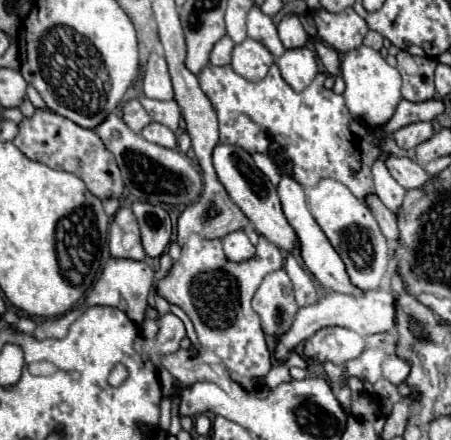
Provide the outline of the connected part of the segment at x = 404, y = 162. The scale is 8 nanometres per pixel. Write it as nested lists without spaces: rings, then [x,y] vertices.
[[[390,156],[386,160],[386,166],[390,170],[390,174],[394,176],[394,180],[404,186],[406,190],[412,190],[412,188],[424,188],[424,184],[430,180],[430,174],[418,164],[418,162],[412,162],[410,158],[396,158],[396,156]]]

